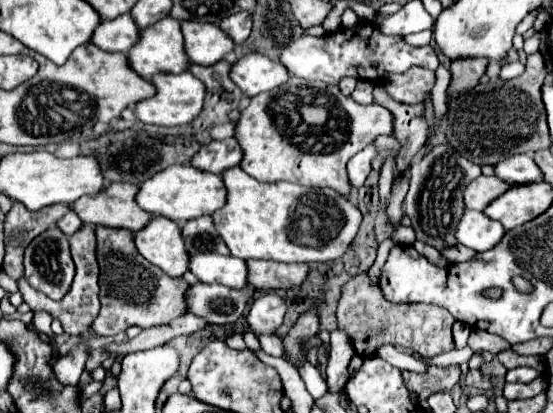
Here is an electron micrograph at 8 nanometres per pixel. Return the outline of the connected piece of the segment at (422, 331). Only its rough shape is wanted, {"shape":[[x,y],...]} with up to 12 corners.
{"shape":[[367,273],[336,316],[356,354],[396,344],[434,358],[454,348],[446,308],[391,303]]}

